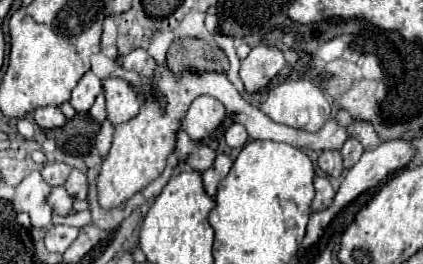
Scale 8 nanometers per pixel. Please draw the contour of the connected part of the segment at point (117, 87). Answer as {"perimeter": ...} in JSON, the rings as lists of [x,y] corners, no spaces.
{"perimeter":[[[106,78],[102,80],[104,96],[106,96],[106,112],[112,126],[118,126],[138,114],[140,100],[128,82],[122,78]]]}

